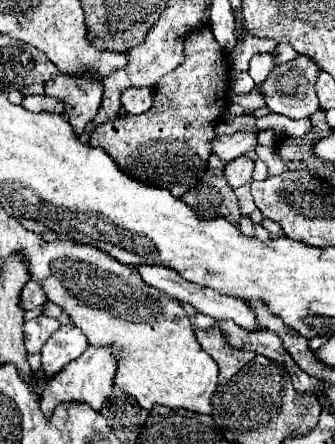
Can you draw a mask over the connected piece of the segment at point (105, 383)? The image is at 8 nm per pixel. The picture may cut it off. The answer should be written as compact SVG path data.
M87 347L87 351L71 361L67 367L63 367L63 371L59 371L59 375L51 377L43 389L41 395L41 411L45 415L51 415L51 411L55 409L55 405L63 403L63 401L83 401L89 403L95 411L101 409L103 399L111 395L113 391L113 377L115 377L115 367L117 367L117 355L111 351L111 347Z

